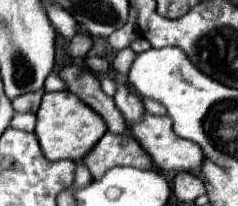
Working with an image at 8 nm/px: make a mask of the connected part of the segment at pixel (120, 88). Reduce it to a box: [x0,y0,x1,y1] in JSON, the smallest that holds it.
[115,81,145,123]

